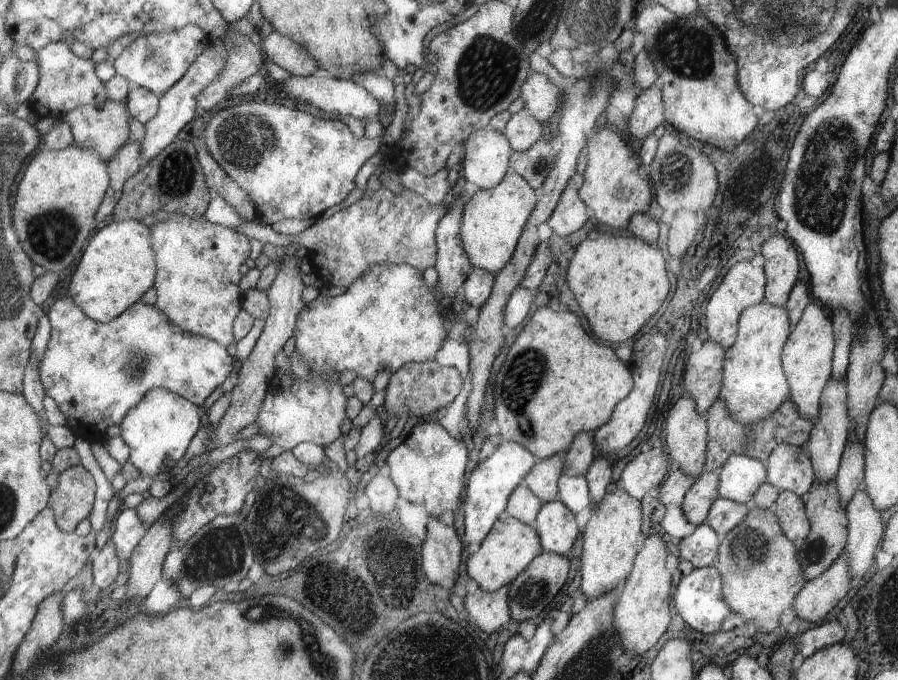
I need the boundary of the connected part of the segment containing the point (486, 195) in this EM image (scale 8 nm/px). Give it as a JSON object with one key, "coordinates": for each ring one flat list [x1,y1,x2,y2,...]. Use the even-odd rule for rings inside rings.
{"coordinates":[[511,174,493,190,471,190,471,198,465,204,465,218,461,224,461,238,465,252,469,254,475,272,465,282,465,300,469,306,483,308,493,296,497,274,505,270,509,260,515,256,525,226,539,204,539,190,535,190,521,174]]}

